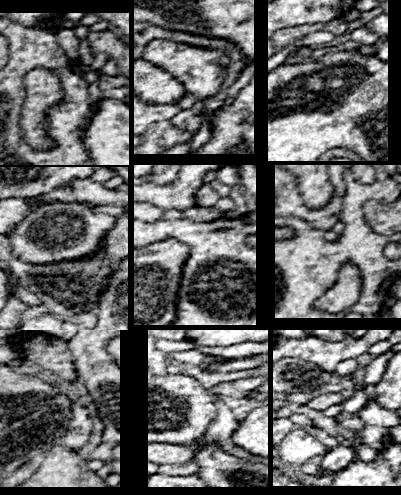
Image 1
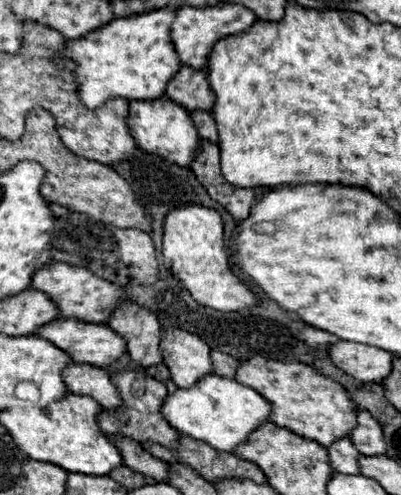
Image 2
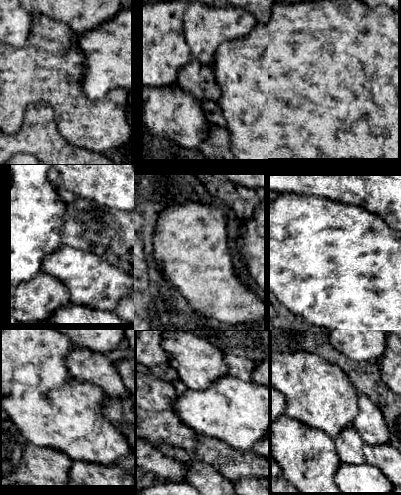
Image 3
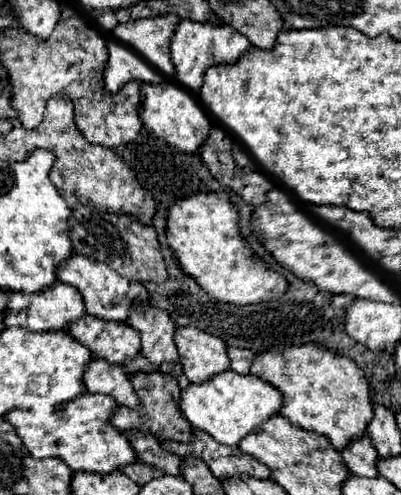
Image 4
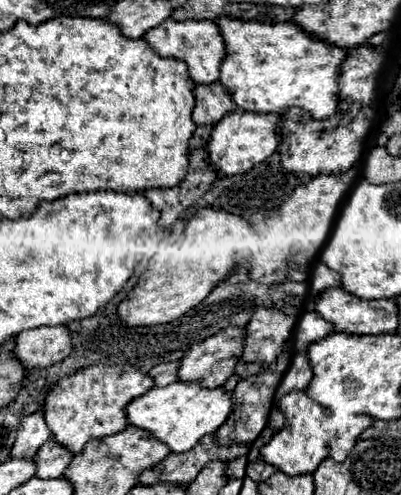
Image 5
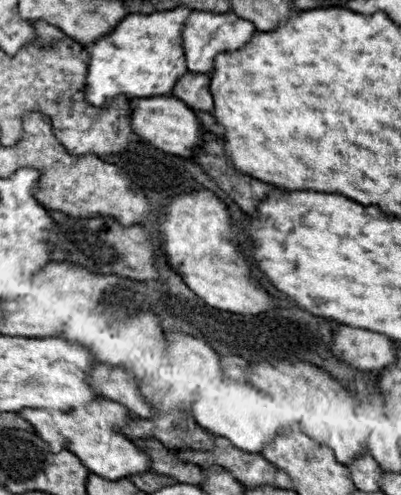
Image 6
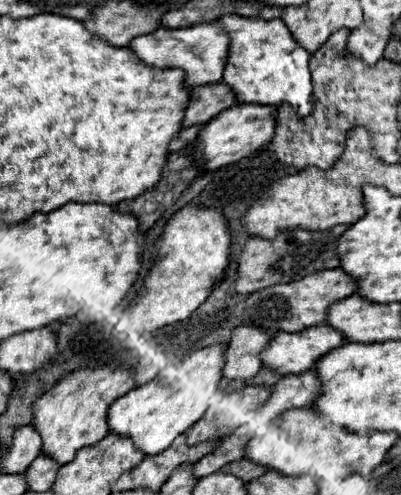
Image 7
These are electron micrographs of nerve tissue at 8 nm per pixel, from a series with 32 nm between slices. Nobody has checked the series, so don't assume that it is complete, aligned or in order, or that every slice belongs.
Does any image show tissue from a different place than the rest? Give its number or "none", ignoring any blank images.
1

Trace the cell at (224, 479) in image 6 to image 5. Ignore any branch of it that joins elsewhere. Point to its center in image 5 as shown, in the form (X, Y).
(205, 485)

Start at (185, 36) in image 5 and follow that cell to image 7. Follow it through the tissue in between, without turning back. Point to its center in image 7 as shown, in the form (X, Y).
(195, 48)

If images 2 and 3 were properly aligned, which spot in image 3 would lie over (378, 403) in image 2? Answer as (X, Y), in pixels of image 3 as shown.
(376, 386)

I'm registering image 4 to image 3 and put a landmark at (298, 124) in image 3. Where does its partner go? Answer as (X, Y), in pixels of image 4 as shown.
(290, 151)

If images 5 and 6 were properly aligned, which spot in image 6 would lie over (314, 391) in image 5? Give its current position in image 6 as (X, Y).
(81, 393)

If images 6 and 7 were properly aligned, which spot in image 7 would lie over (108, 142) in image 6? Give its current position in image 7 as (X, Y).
(295, 153)

